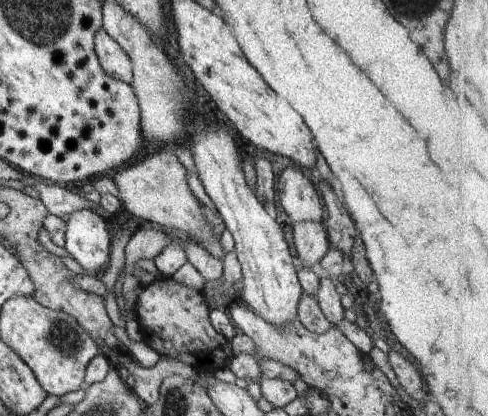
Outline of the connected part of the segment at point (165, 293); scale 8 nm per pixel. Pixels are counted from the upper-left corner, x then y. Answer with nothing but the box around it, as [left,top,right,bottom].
[136,277,233,373]

